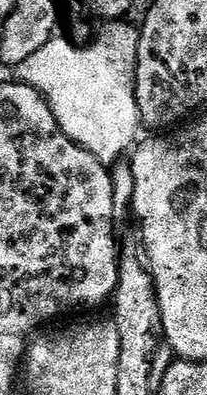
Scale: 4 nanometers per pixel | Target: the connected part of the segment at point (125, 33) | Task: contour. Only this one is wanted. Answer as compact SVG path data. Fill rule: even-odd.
M131 21L108 22L108 27L86 45L53 37L33 57L21 61L17 69L18 82L27 83L43 95L59 130L104 165L126 156L136 142L135 134L141 131L135 96L140 28L127 22Z

